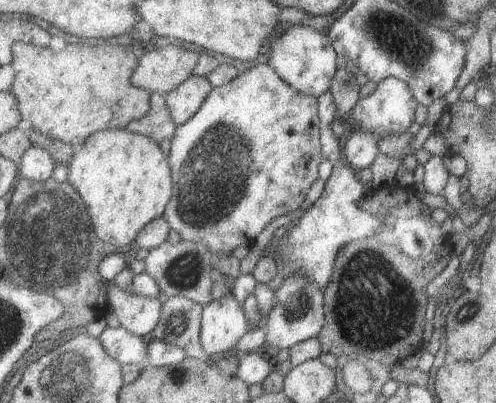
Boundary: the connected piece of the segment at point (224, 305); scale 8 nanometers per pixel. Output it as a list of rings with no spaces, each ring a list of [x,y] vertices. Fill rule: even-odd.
[[[227,292],[221,299],[204,306],[202,345],[209,357],[234,351],[235,345],[249,333],[251,323],[242,304],[233,293]]]

